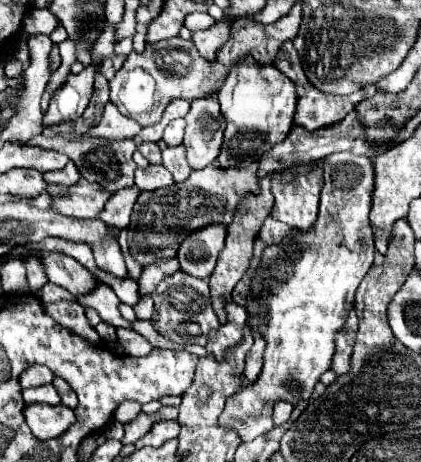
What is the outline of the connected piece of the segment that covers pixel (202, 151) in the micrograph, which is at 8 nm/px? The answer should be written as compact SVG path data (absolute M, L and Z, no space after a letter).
M215 98L191 100L191 110L185 116L185 142L187 160L193 170L211 164L221 150L225 118L219 112L219 102Z

